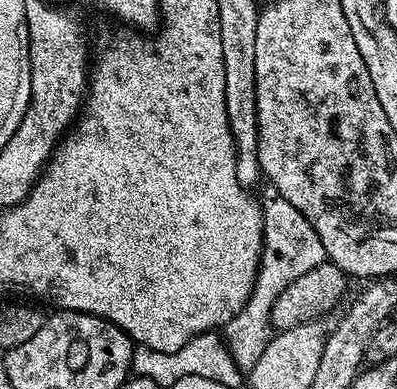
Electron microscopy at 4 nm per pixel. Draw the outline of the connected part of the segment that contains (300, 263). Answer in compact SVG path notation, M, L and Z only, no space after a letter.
M263 185L260 193L262 208L262 259L258 265L258 275L254 281L252 292L244 304L244 308L224 327L224 341L230 350L232 360L244 372L256 368L256 360L264 348L270 343L272 327L270 313L272 304L280 297L280 292L292 284L292 280L304 276L304 272L312 272L321 262L327 261L324 244L320 244L320 236L316 236L316 228L300 211L292 208L284 196L272 185Z

